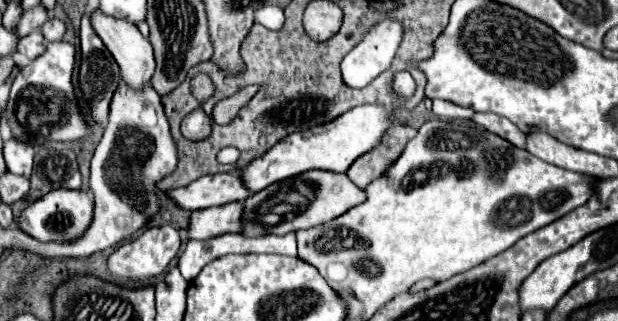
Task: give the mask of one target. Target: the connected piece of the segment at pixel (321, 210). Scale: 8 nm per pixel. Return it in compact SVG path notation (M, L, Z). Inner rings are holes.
M308 171L300 177L292 177L288 181L280 181L270 185L268 189L258 191L256 195L244 201L242 211L242 235L244 237L260 237L266 233L286 235L298 229L310 229L332 221L352 209L354 205L364 201L364 191L358 189L346 173L328 173L328 171Z

